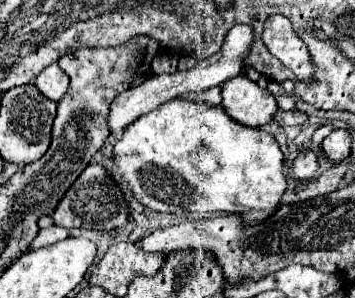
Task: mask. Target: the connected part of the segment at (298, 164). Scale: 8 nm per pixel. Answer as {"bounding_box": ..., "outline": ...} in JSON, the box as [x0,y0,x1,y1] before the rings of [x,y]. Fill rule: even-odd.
{"bounding_box":[292,149,318,179],"outline":[[[302,149],[298,153],[298,157],[294,159],[294,165],[292,165],[292,173],[296,179],[308,179],[316,173],[318,169],[318,161],[316,161],[316,153],[310,151],[310,149]]]}

